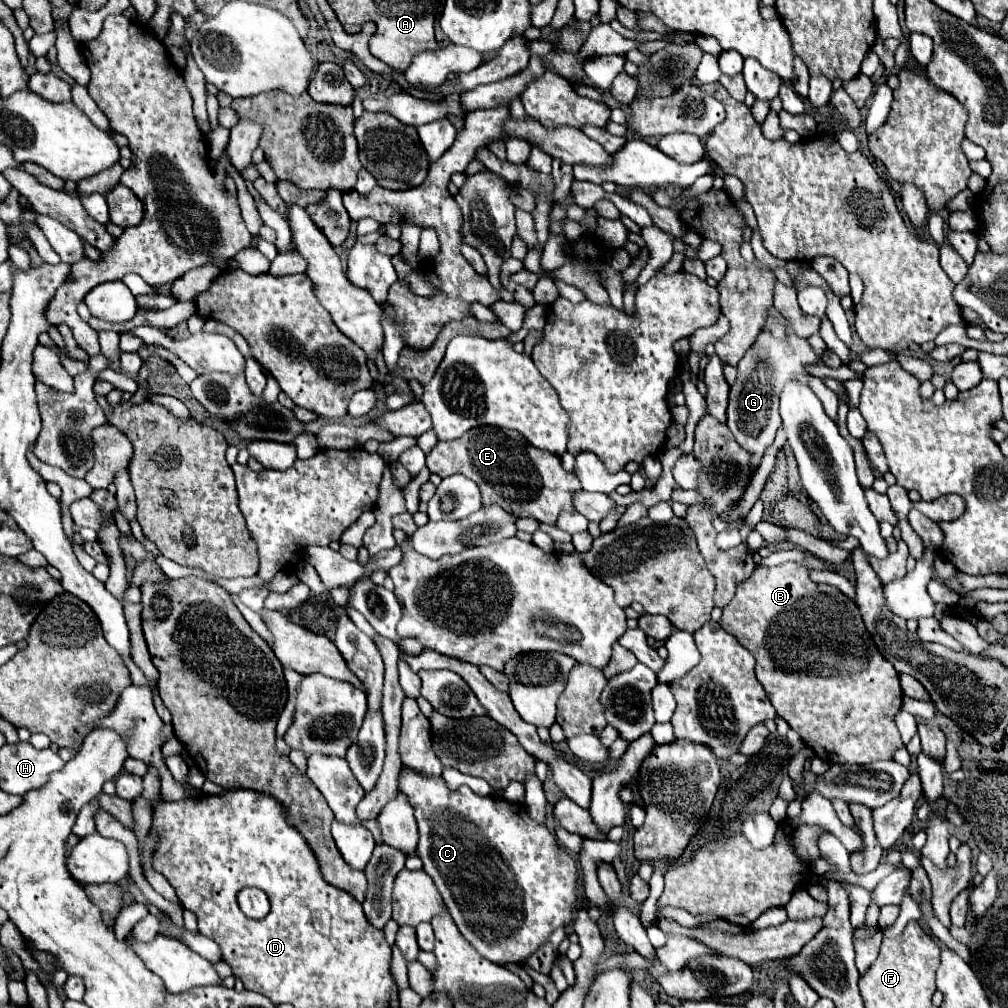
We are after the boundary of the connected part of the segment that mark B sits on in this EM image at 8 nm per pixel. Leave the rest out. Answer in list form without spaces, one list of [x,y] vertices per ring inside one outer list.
[[[798,563],[776,567],[756,567],[750,579],[742,581],[734,599],[724,607],[720,625],[738,639],[756,659],[756,677],[766,689],[776,713],[802,737],[802,741],[826,763],[890,761],[904,747],[894,725],[894,715],[902,707],[898,673],[878,651],[868,635],[860,611],[852,599],[836,587],[810,581]]]

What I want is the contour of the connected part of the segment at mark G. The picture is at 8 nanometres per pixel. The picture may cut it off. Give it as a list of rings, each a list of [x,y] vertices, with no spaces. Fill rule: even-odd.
[[[768,323],[764,325],[760,339],[756,339],[756,347],[744,355],[738,367],[738,379],[730,387],[730,403],[728,403],[728,427],[736,441],[752,453],[752,469],[756,471],[760,465],[760,457],[768,445],[772,445],[774,435],[780,427],[780,415],[778,415],[778,395],[782,391],[782,385],[788,379],[800,379],[802,383],[808,381],[808,373],[804,371],[806,363],[816,363],[820,357],[814,355],[810,345],[796,337],[788,329],[786,341],[776,341],[772,335],[768,335]]]

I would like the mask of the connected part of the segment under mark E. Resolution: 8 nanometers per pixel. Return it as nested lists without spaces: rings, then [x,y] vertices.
[[[474,427],[460,439],[438,443],[428,455],[430,473],[450,477],[462,473],[472,479],[482,493],[482,507],[500,505],[516,517],[534,517],[540,523],[554,525],[562,511],[574,511],[574,493],[582,489],[578,477],[562,469],[560,457],[528,445],[518,431],[496,427]]]

